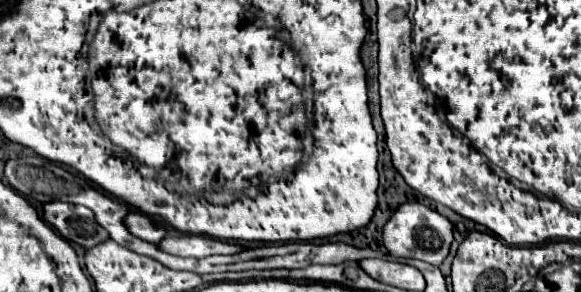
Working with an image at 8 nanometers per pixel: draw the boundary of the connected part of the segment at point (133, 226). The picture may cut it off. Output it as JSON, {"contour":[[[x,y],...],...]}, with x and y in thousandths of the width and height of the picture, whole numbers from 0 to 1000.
{"contour":[[[225,723],[215,750],[215,771],[222,777],[222,791],[250,825],[260,825],[260,832],[270,832],[277,825],[284,805],[287,805],[287,777],[263,757],[256,736],[250,729],[239,729],[239,723]]]}

